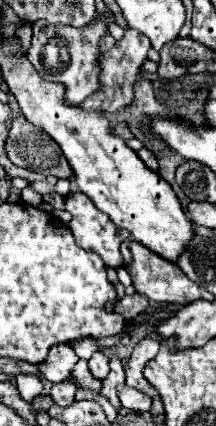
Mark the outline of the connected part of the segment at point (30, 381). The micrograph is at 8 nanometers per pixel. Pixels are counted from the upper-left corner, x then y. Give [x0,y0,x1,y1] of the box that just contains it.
[16,375,43,403]

